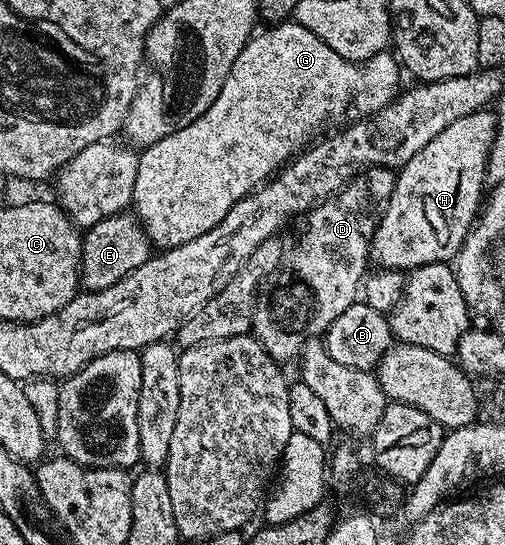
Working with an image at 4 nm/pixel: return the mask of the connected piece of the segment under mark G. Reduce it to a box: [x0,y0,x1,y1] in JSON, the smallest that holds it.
[131,22,402,249]

